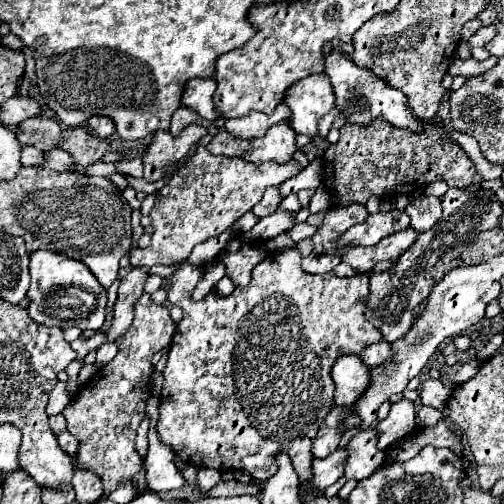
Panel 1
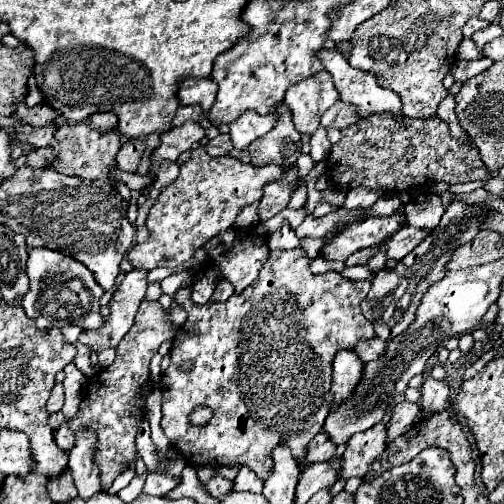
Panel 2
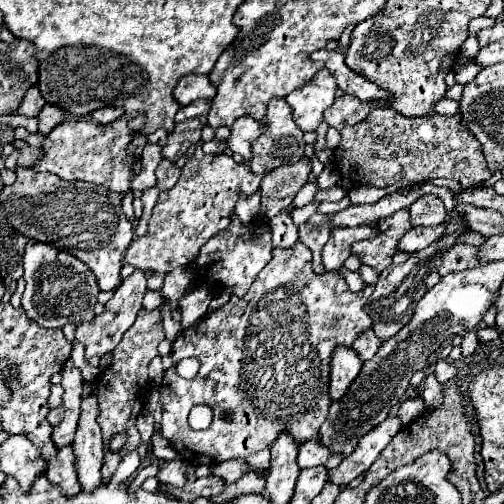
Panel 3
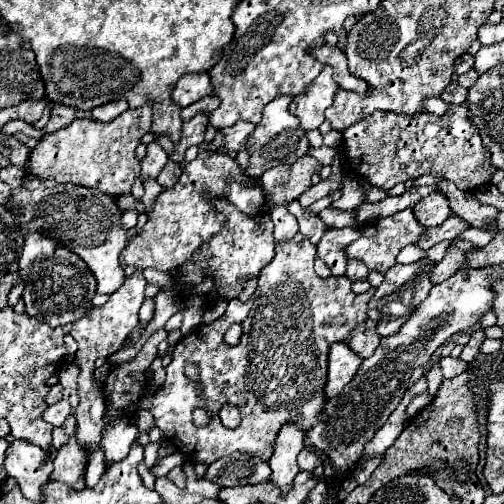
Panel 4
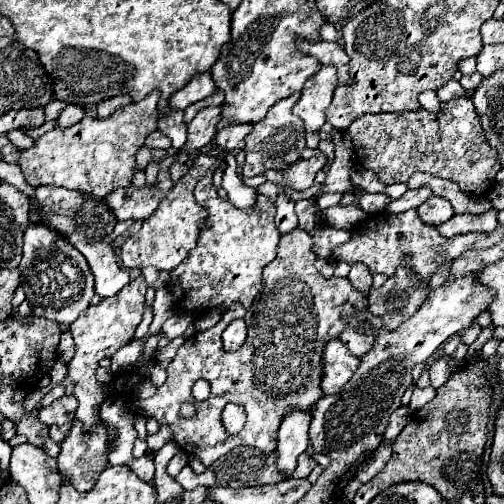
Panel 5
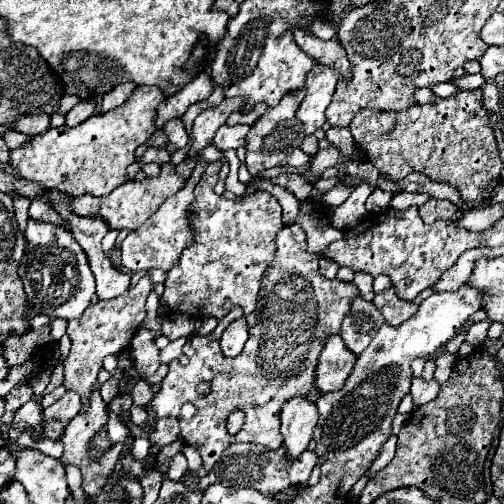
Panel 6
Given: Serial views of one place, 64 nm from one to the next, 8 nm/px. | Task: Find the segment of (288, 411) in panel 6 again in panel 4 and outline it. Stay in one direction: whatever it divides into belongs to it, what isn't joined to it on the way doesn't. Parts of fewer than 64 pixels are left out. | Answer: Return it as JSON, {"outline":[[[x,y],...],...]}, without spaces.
{"outline":[[[286,422],[278,432],[274,454],[268,462],[272,468],[270,482],[274,482],[282,492],[288,492],[292,488],[294,476],[300,472],[296,464],[296,456],[304,448],[304,438],[306,432],[296,422]]]}

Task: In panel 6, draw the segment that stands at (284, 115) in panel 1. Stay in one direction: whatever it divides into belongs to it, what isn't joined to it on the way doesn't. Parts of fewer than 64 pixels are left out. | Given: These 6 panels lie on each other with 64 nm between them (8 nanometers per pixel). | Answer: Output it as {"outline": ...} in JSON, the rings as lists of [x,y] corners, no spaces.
{"outline":[[[234,124],[234,126],[220,126],[218,132],[214,134],[214,140],[212,140],[212,146],[216,146],[218,150],[226,150],[226,148],[232,148],[232,150],[238,150],[238,148],[244,148],[246,144],[246,134],[250,132],[250,126],[246,124]]]}

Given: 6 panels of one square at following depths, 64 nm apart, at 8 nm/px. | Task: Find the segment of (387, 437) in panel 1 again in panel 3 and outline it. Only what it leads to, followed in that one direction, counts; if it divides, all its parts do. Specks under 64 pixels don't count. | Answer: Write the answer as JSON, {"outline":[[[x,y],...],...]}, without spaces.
{"outline":[[[416,396],[416,398],[410,398],[410,400],[406,400],[402,406],[400,406],[400,418],[402,418],[402,424],[406,426],[406,424],[410,424],[412,420],[416,420],[416,416],[420,416],[422,412],[426,410],[426,406],[424,406],[424,400],[420,398],[420,396]]]}

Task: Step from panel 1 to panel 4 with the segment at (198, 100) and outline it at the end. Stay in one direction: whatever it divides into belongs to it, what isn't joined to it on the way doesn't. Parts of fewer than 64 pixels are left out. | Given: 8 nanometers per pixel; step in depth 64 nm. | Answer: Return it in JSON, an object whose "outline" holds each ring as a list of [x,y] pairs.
{"outline":[[[208,72],[202,74],[186,74],[180,78],[180,84],[176,84],[174,92],[172,92],[172,100],[184,108],[194,104],[196,100],[204,98],[204,96],[212,96],[214,88],[210,84],[210,76]]]}

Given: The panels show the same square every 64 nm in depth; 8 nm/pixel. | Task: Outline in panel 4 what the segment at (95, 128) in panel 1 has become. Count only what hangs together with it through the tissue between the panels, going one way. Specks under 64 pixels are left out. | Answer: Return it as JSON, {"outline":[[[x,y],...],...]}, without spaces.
{"outline":[[[116,100],[116,102],[108,102],[108,104],[102,104],[102,106],[96,106],[92,110],[92,116],[96,120],[100,120],[100,122],[110,122],[110,120],[114,120],[114,116],[120,116],[126,108],[128,108],[126,100]]]}

